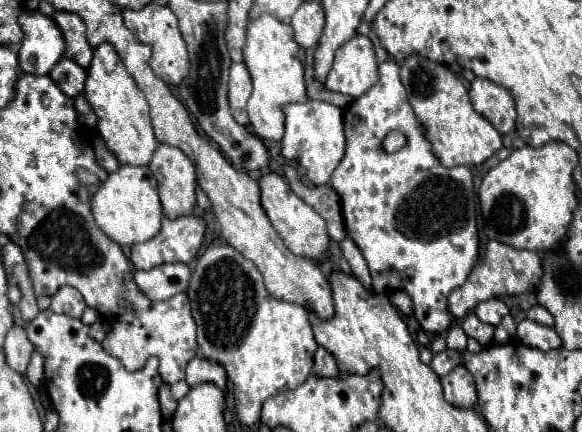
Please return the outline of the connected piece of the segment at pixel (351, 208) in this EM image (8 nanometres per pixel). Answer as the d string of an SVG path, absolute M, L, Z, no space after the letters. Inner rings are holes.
M383 61L379 65L379 81L343 111L347 149L329 183L341 195L345 233L361 249L369 265L373 293L377 295L395 289L405 291L413 301L413 315L423 331L439 335L455 323L455 317L447 309L449 293L465 283L479 257L473 173L469 171L469 167L449 169L435 157L431 143L425 137L425 127L417 121L417 115L407 101L399 71L401 67L397 61ZM393 129L401 131L407 137L407 145L395 153L385 153L379 149L379 145L383 137Z

